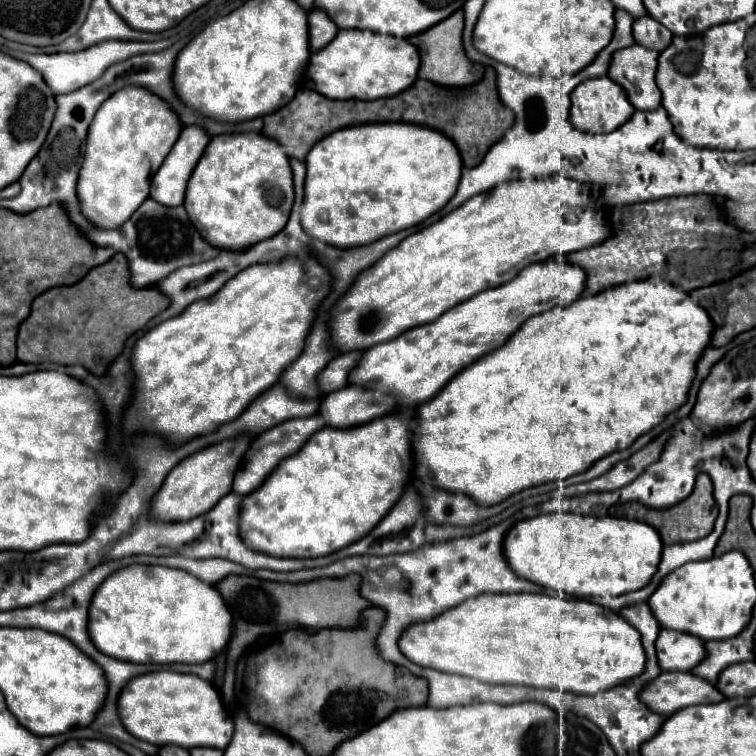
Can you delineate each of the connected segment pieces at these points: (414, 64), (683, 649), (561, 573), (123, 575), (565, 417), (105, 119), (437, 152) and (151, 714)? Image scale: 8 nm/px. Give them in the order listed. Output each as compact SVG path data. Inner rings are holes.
M340 29L326 47L312 53L306 83L328 99L372 101L392 97L408 89L418 77L418 67L418 49L408 39L362 29Z
M662 629L656 641L656 655L662 671L690 671L704 659L704 643L694 635Z
M546 513L518 521L504 539L506 563L518 577L576 597L638 591L656 573L660 555L662 539L650 525L618 517Z
M128 565L114 571L98 589L88 607L88 635L110 657L130 663L206 663L230 641L230 611L218 591L182 569L160 565Z
M656 277L624 283L624 285L606 289L602 293L582 297L574 301L570 307L554 307L542 315L534 315L510 337L506 345L498 347L498 351L494 349L486 357L478 359L476 363L460 371L454 379L448 381L448 385L434 399L418 407L416 429L414 429L414 455L416 455L416 469L412 471L414 479L430 481L440 489L470 493L470 497L474 497L478 505L496 505L526 487L534 487L546 481L562 481L572 475L584 473L598 459L614 451L628 449L640 435L660 425L668 417L668 413L676 411L688 401L688 391L696 375L696 363L706 351L706 347L710 345L712 333L714 333L714 321L710 319L706 309L682 289Z
M126 85L106 99L86 139L86 155L78 181L82 213L92 223L108 229L122 225L148 197L152 177L170 153L180 131L180 117L170 103L140 85Z
M400 121L364 123L332 131L312 147L304 163L308 173L302 227L306 227L310 237L334 247L368 245L424 221L450 201L462 175L462 159L452 139L430 127Z
M152 671L132 677L118 697L118 717L130 735L158 747L182 745L184 749L226 749L234 729L220 693L210 681L204 681L198 675L174 671Z

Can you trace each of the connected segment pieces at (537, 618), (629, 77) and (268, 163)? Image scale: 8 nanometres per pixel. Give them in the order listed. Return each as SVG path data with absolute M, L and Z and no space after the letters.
M542 593L478 595L440 613L430 621L422 621L406 627L398 639L398 647L410 661L422 667L472 677L494 685L510 683L510 685L550 687L578 695L594 695L614 685L622 685L628 679L640 675L646 663L646 655L638 631L618 613L590 601L568 601L562 597L552 597Z
M632 45L614 53L608 77L626 89L630 103L638 111L652 111L662 103L662 93L654 81L656 67L656 51L650 51L642 45Z
M262 133L212 137L186 189L184 207L196 229L218 249L246 249L284 229L294 203L292 169L284 147Z

